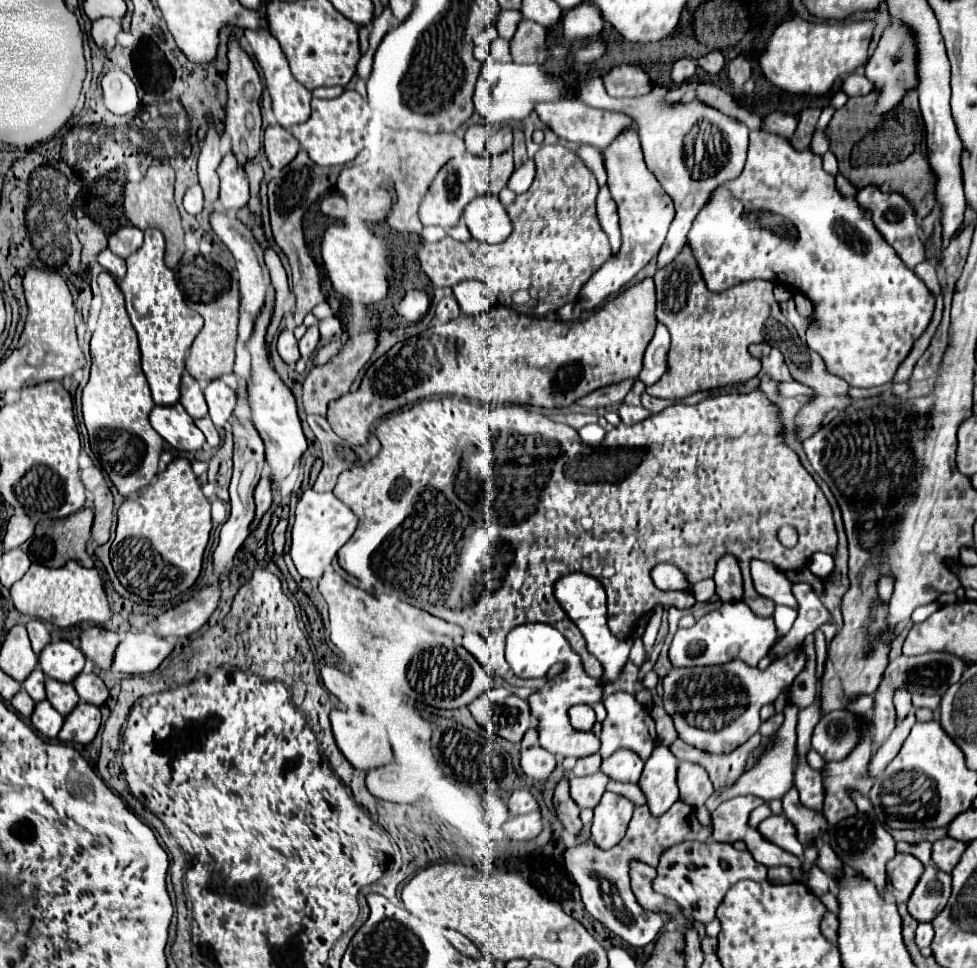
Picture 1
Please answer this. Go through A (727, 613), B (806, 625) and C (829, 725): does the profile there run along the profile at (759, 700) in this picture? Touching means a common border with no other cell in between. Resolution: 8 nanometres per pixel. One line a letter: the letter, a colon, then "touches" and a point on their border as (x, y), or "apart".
A: touches (717, 664)
B: touches (786, 654)
C: apart

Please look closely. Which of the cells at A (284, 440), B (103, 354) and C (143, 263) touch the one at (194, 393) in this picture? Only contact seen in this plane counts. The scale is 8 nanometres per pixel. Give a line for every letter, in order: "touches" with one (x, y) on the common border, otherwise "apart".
A: apart
B: apart
C: touches (179, 387)

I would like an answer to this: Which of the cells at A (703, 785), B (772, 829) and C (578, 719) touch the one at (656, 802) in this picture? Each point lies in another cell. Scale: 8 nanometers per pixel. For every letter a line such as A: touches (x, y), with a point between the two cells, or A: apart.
A: touches (676, 781)
B: apart
C: apart

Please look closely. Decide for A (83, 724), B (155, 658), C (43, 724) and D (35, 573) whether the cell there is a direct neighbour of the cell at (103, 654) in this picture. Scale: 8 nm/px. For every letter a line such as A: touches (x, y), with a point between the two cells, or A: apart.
A: apart
B: touches (115, 652)
C: apart
D: touches (95, 625)

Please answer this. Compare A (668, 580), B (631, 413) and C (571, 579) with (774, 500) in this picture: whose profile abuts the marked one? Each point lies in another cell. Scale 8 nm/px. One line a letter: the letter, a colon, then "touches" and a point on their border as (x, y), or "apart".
A: touches (677, 568)
B: touches (636, 422)
C: touches (567, 614)

